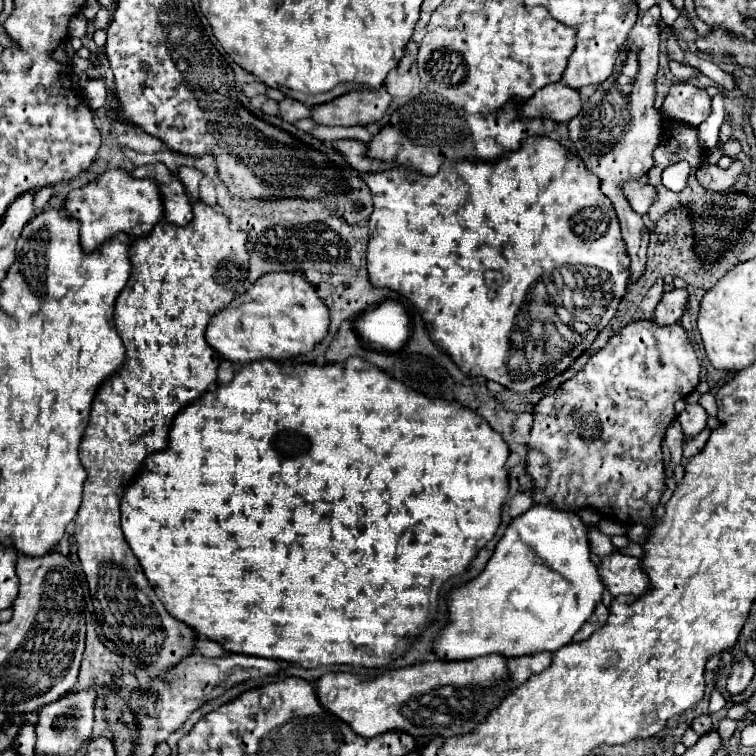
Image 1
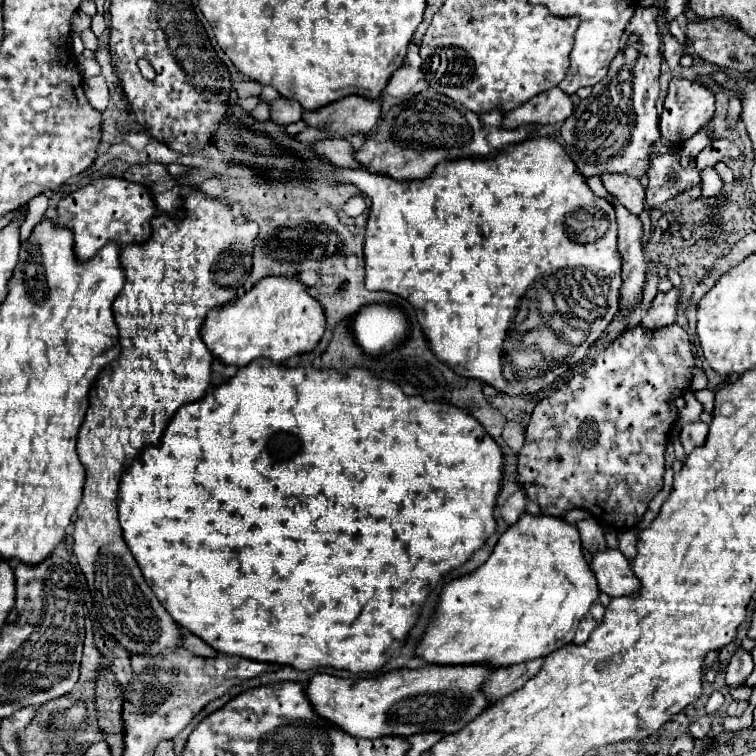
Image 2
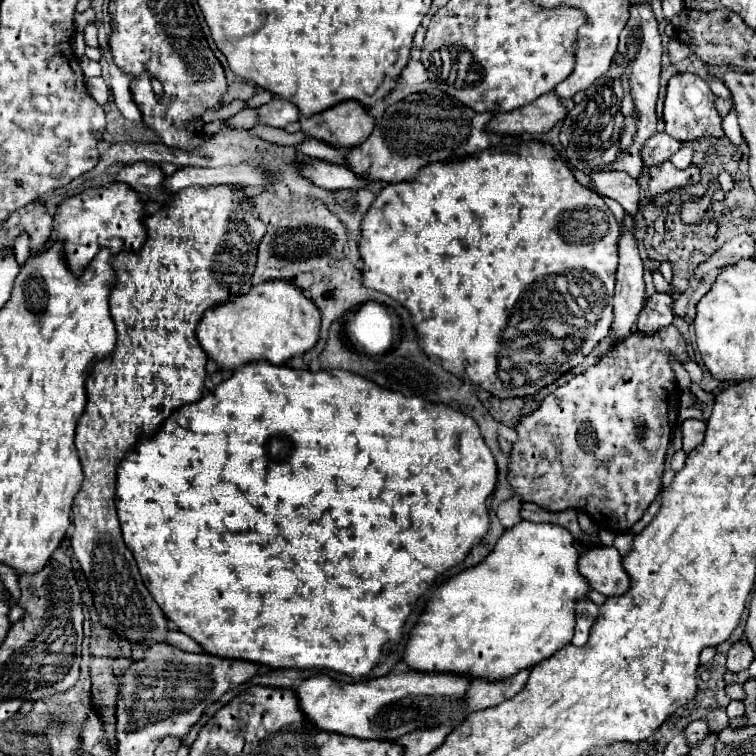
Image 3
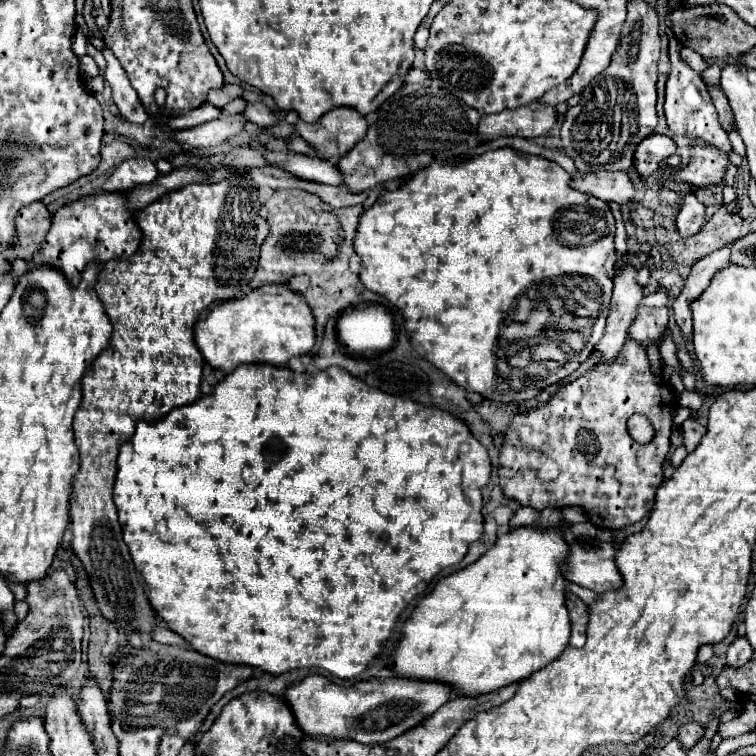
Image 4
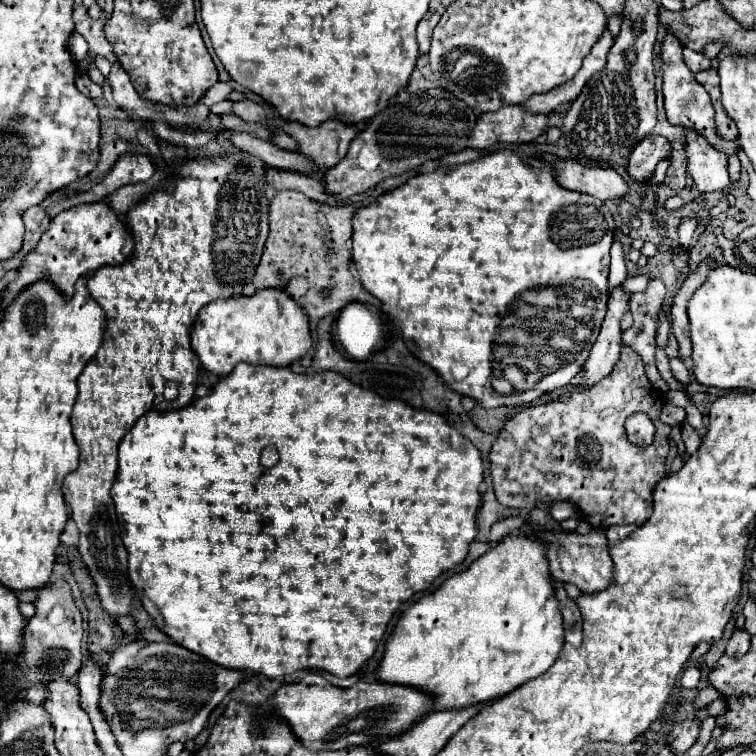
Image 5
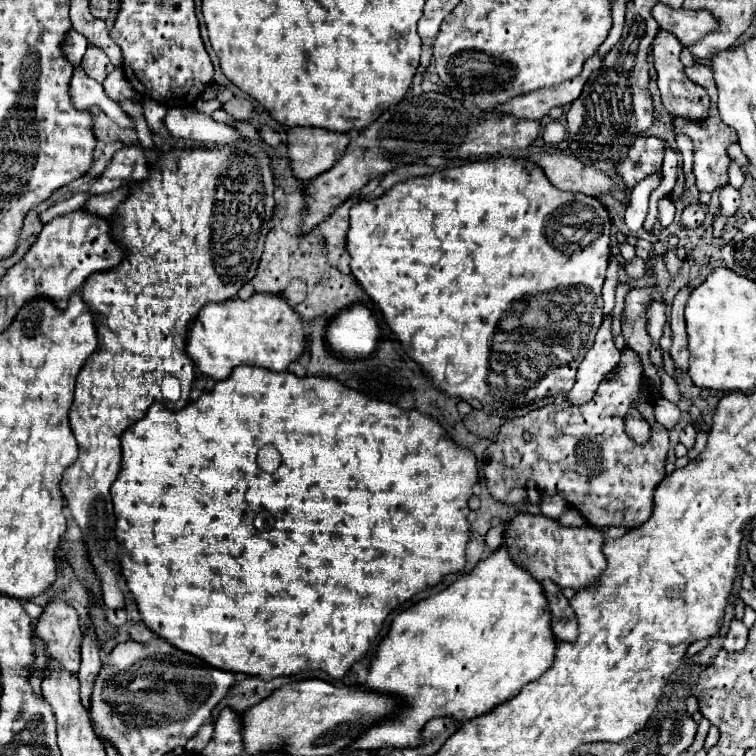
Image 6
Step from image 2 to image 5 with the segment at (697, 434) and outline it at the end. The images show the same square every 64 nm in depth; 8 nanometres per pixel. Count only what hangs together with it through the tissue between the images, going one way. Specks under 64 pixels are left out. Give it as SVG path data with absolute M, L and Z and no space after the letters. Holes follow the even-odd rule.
M688 422L682 424L682 438L684 438L686 452L688 454L694 454L698 450L698 446L700 446L700 436L698 436L698 432Z

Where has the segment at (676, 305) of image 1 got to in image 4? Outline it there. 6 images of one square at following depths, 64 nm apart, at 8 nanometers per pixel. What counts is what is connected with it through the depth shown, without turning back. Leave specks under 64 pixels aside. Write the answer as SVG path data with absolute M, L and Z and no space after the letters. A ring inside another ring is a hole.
M658 288L652 294L644 296L638 304L638 314L634 324L630 326L628 334L634 342L638 342L646 352L650 360L650 370L654 376L660 376L660 352L658 352L658 338L662 332L666 332L668 326L668 298L666 290Z

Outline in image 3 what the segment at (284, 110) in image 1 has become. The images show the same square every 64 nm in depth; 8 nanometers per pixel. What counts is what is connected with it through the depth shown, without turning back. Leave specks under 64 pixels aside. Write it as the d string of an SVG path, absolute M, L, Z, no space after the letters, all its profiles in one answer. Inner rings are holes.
M274 98L268 104L258 106L256 112L258 112L258 122L260 124L276 126L276 128L284 128L286 124L296 122L296 116L300 116L300 112L294 104L288 104L286 100L278 100L278 98Z

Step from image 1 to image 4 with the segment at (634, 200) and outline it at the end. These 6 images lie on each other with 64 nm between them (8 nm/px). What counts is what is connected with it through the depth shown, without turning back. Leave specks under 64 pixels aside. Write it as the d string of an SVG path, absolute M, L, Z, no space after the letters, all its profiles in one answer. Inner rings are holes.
M600 170L600 172L576 172L570 180L570 186L578 192L596 196L604 202L616 202L616 204L628 204L634 196L634 184L624 172L612 172L612 170Z

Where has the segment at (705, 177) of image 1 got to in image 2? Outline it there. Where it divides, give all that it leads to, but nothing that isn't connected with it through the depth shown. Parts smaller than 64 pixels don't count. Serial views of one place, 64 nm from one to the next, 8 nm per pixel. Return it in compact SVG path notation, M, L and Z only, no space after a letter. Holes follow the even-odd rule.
M706 168L706 170L702 170L700 176L702 176L702 196L706 196L706 198L716 196L716 194L720 192L720 188L724 186L722 180L720 180L720 176L716 174L714 168Z

